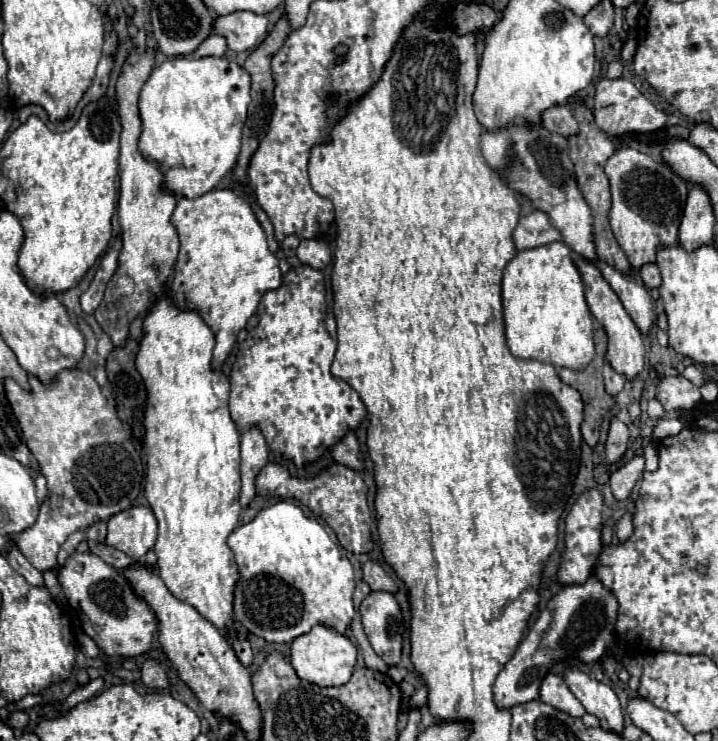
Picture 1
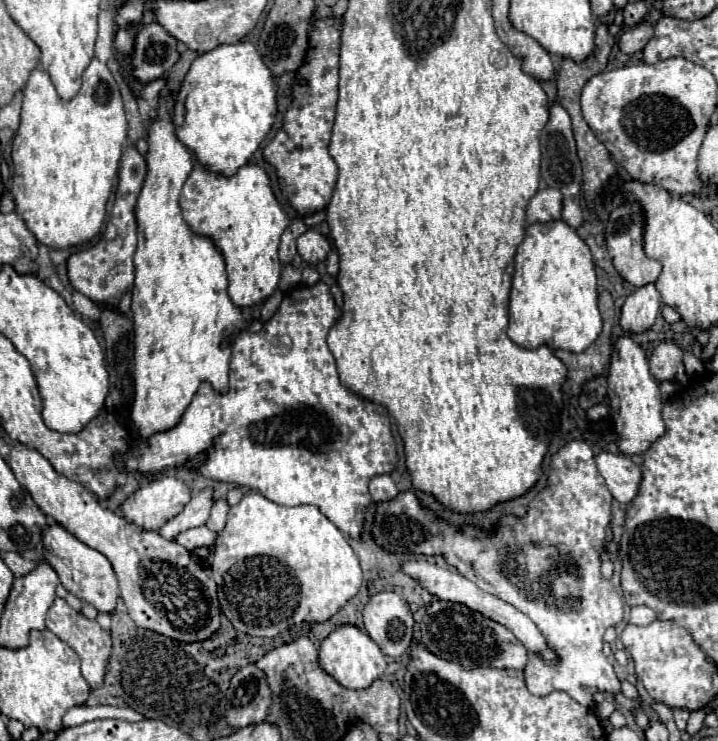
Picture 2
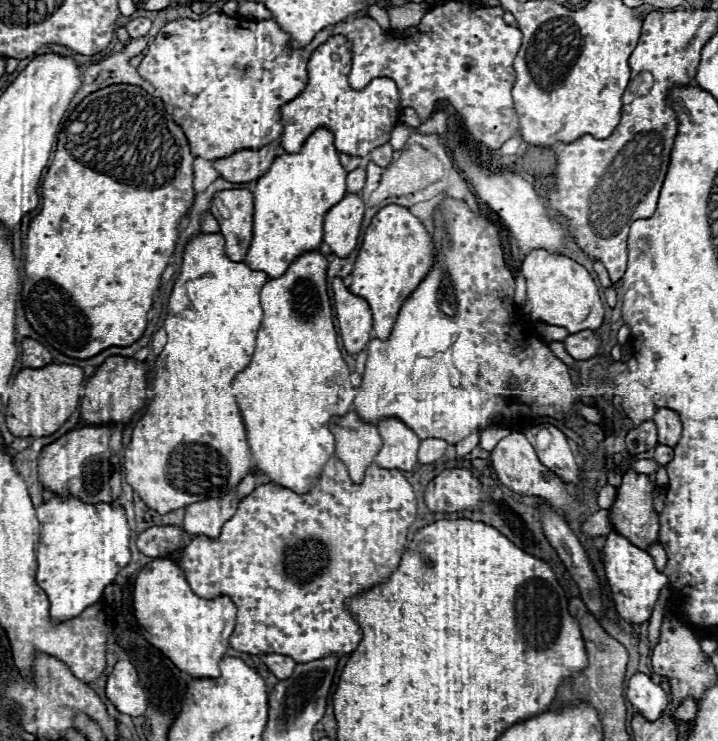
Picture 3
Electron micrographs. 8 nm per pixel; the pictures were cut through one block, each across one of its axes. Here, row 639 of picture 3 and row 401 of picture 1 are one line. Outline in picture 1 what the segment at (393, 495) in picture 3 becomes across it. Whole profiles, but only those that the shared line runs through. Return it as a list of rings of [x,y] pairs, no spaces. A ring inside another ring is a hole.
[[[312,266],[292,268],[282,278],[282,286],[278,290],[264,294],[256,314],[260,322],[248,332],[246,342],[240,344],[232,366],[230,414],[240,432],[258,426],[276,458],[286,458],[298,468],[306,468],[320,460],[334,444],[338,444],[348,432],[356,430],[368,418],[360,396],[344,380],[338,380],[330,374],[336,342],[330,338],[324,324],[326,290],[322,272]]]

